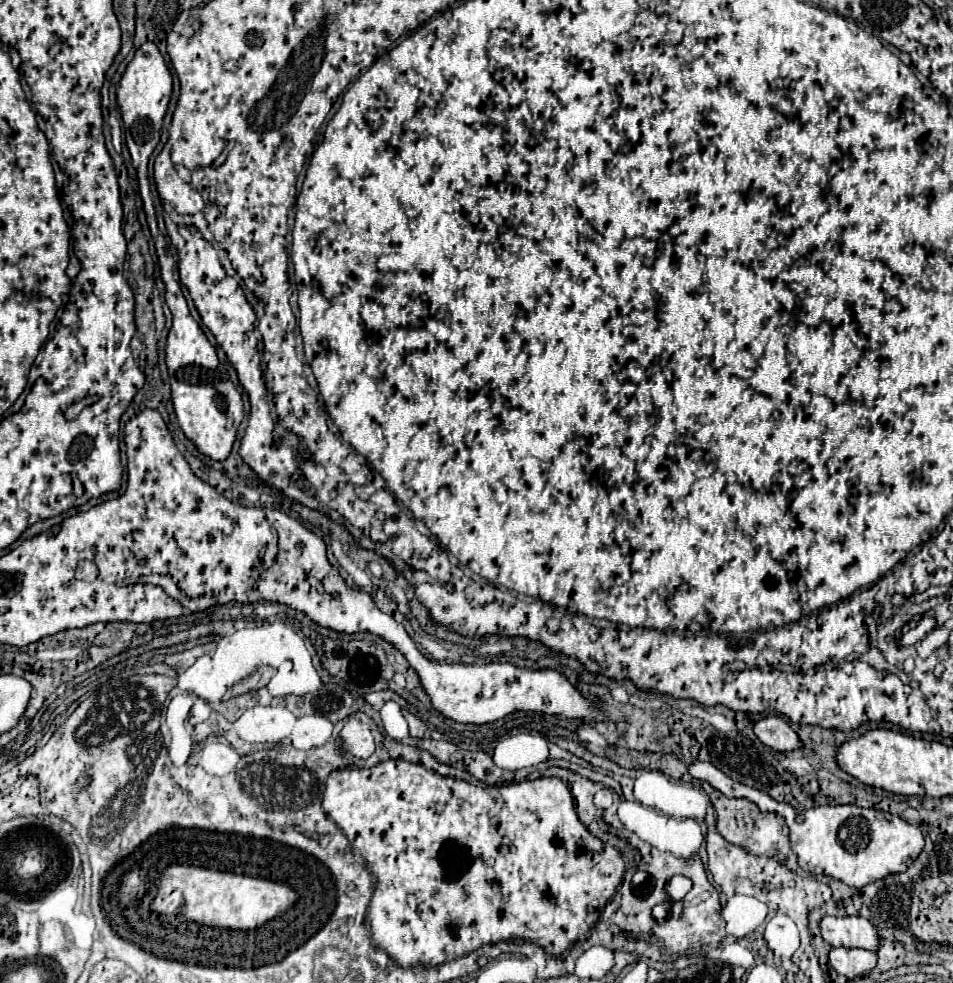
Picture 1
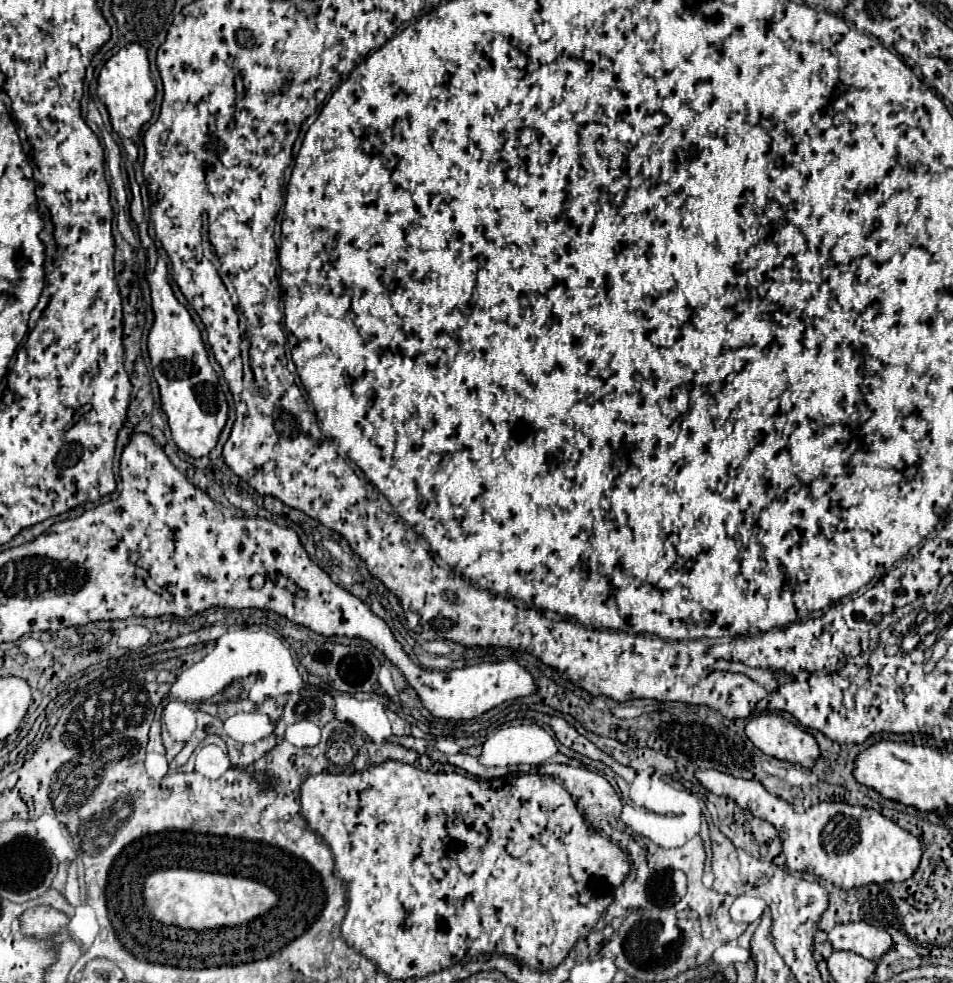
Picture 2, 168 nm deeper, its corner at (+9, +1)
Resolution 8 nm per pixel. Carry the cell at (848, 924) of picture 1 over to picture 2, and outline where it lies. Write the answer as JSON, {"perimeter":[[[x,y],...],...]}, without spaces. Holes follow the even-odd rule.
{"perimeter":[[[865,921],[837,923],[827,935],[833,949],[853,951],[869,961],[877,961],[893,945],[887,931],[877,929]]]}

